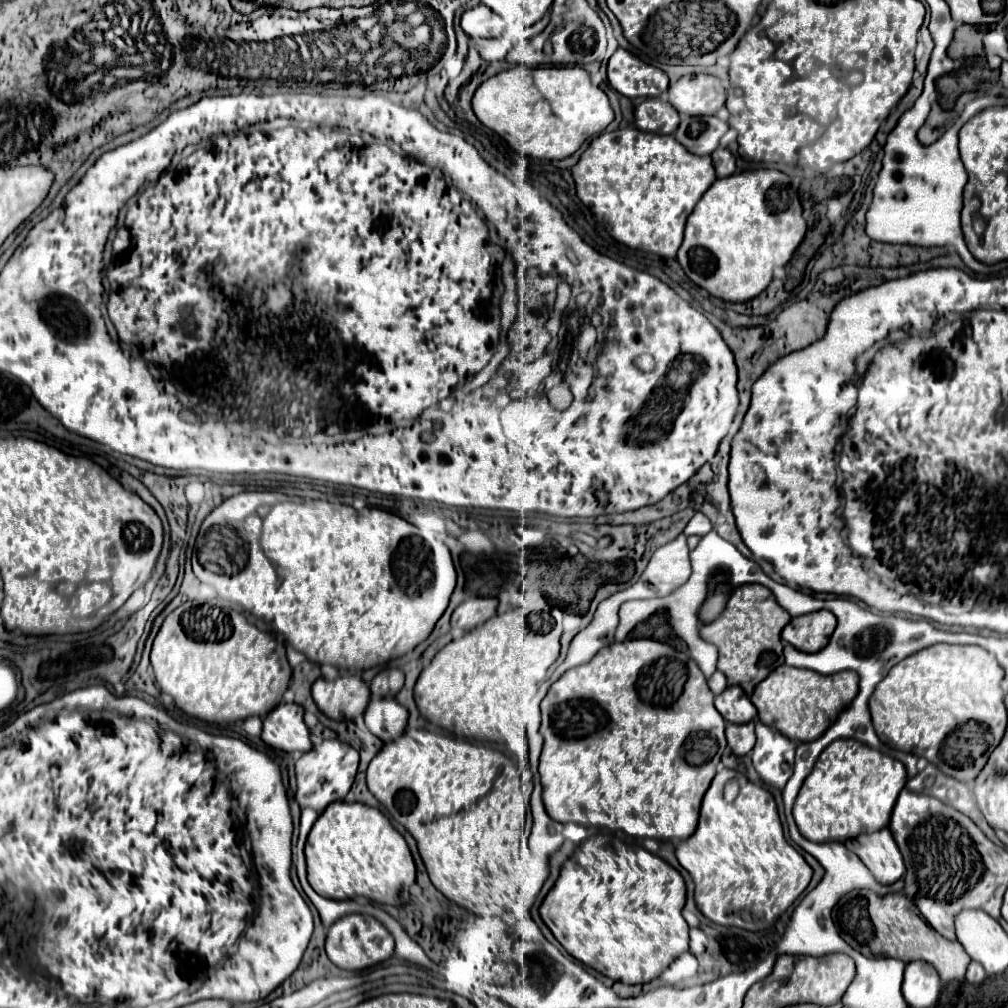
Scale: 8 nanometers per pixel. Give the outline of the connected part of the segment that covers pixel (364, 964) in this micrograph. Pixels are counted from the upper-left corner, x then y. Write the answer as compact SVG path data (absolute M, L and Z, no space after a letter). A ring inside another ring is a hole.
M351 914L337 920L329 928L325 950L327 950L329 960L337 967L343 970L362 972L387 960L393 954L393 938L383 928L383 924L379 924L371 916Z

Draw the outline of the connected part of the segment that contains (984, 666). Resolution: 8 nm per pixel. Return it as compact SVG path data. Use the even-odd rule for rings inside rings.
M935 644L919 650L895 664L875 688L869 700L875 732L887 746L923 756L959 782L973 782L1007 728L1001 680L1003 668L981 646Z

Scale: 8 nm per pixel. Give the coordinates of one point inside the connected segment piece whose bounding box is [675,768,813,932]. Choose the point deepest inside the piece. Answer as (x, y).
(746, 874)

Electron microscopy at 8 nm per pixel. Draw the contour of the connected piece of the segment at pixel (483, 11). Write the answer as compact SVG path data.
M479 4L467 10L461 16L461 26L467 32L467 36L473 36L473 38L497 38L503 32L501 18L485 4Z

